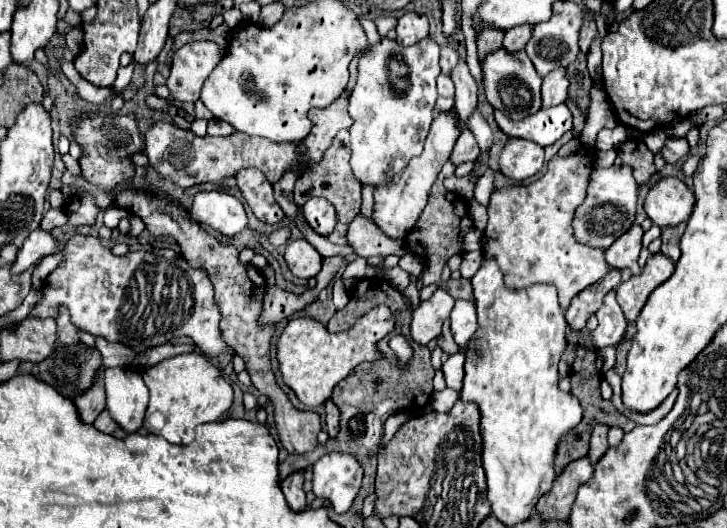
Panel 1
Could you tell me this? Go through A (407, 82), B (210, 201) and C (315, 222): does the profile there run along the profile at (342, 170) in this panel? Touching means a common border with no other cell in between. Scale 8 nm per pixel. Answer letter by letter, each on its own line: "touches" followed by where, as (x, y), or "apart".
A: touches (349, 161)
B: apart
C: touches (328, 202)

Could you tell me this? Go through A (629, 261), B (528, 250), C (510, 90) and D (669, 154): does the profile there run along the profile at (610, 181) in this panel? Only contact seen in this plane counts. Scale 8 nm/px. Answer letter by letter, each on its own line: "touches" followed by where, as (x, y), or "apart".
A: touches (619, 237)
B: touches (574, 215)
C: apart
D: apart

